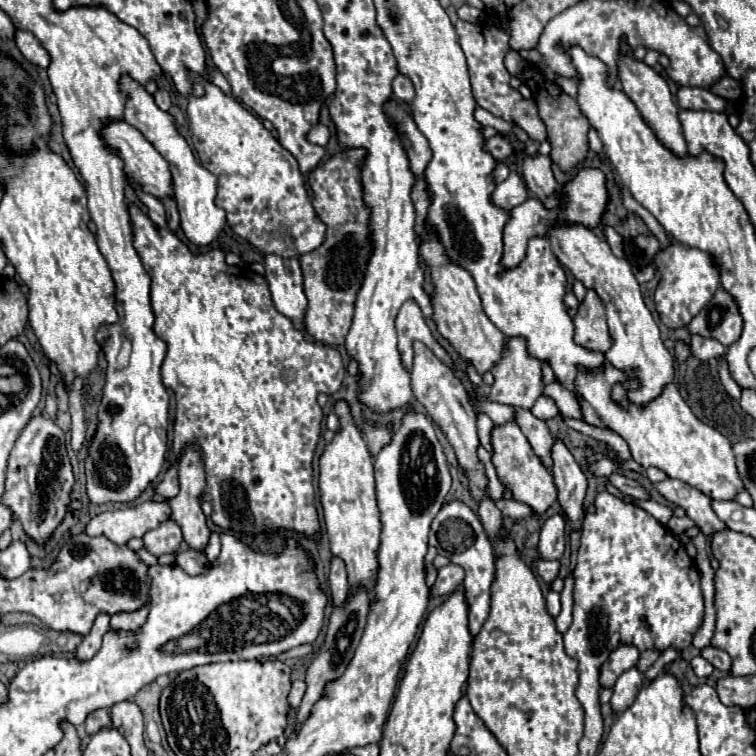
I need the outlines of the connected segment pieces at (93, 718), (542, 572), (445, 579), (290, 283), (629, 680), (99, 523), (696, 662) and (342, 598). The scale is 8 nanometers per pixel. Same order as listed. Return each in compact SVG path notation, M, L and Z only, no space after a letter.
M100 709L100 711L94 711L92 715L88 715L88 719L86 719L86 733L88 735L94 735L94 733L98 733L104 727L112 729L110 709Z
M538 559L538 561L536 561L536 567L538 567L538 575L542 577L542 581L544 581L546 585L552 585L552 581L558 577L560 563L558 563L558 561L544 561L544 559Z
M450 563L448 567L442 567L438 569L438 577L436 577L436 583L432 585L430 589L430 597L442 597L442 595L448 595L450 591L454 591L464 579L464 569L460 565L454 565Z
M266 255L264 267L276 309L286 315L296 329L302 329L308 299L304 293L304 277L298 259L280 259L278 255Z
M638 667L624 671L614 685L614 695L612 695L612 701L610 701L612 709L616 713L626 711L634 703L638 691L640 691L640 685L642 685L642 673L638 671Z
M146 501L136 507L106 511L90 519L86 533L108 537L116 545L126 545L134 537L144 537L148 531L156 529L160 523L170 519L170 507L158 501Z
M700 655L694 657L694 659L690 661L690 665L692 665L692 671L696 673L696 677L710 677L712 671L714 671L714 667L712 667L706 659L702 659Z
M332 559L330 569L330 591L332 591L332 603L334 607L342 607L348 597L348 581L346 581L346 569L342 559Z

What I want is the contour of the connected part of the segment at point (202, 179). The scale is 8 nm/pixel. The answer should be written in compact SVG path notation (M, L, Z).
M124 75L122 91L128 93L128 103L124 109L124 121L130 123L132 127L136 127L160 151L160 155L170 163L174 199L178 203L178 213L180 213L184 235L196 247L210 247L218 239L218 235L222 233L222 229L226 225L226 211L214 203L216 187L218 187L216 177L210 171L206 171L194 159L192 149L188 147L184 137L178 135L178 131L174 127L174 119L156 107L154 99L146 93L144 87L140 87L138 83L132 83L132 79L128 79Z

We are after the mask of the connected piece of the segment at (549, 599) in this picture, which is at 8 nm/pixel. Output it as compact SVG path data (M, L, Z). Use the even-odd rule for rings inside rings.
M550 591L550 593L546 595L546 609L548 609L548 613L550 613L552 617L558 617L558 613L560 613L560 609L562 609L562 605L560 605L560 593Z

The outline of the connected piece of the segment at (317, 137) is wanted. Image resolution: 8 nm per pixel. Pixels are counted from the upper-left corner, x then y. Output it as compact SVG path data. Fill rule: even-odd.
M314 125L310 131L308 131L308 135L306 135L306 139L310 141L310 143L314 143L314 145L326 145L328 143L328 137L330 137L330 133L328 133L328 127L324 127L324 125Z

